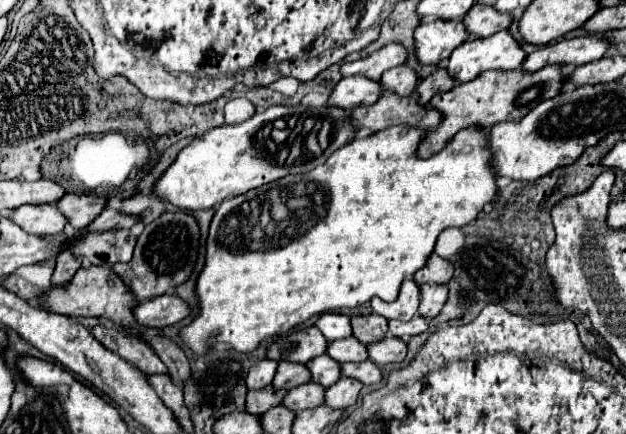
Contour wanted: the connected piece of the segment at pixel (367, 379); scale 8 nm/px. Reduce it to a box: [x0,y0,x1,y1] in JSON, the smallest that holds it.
[340,360,382,386]

